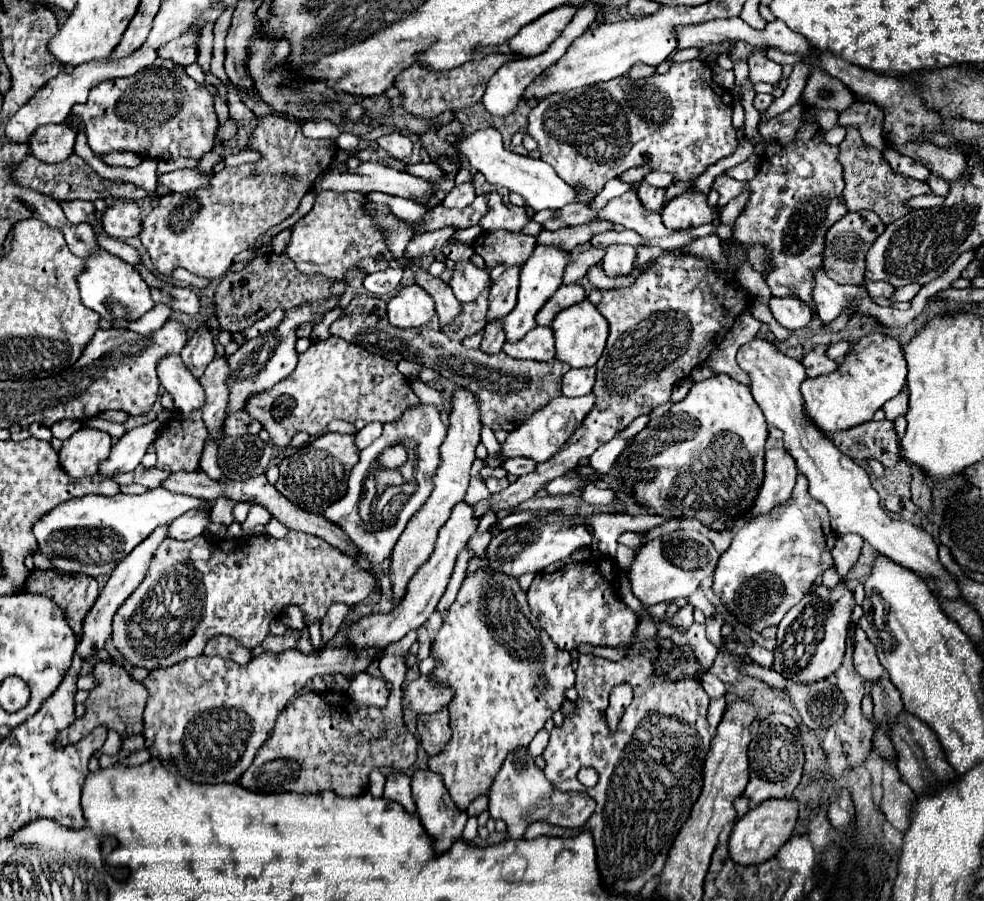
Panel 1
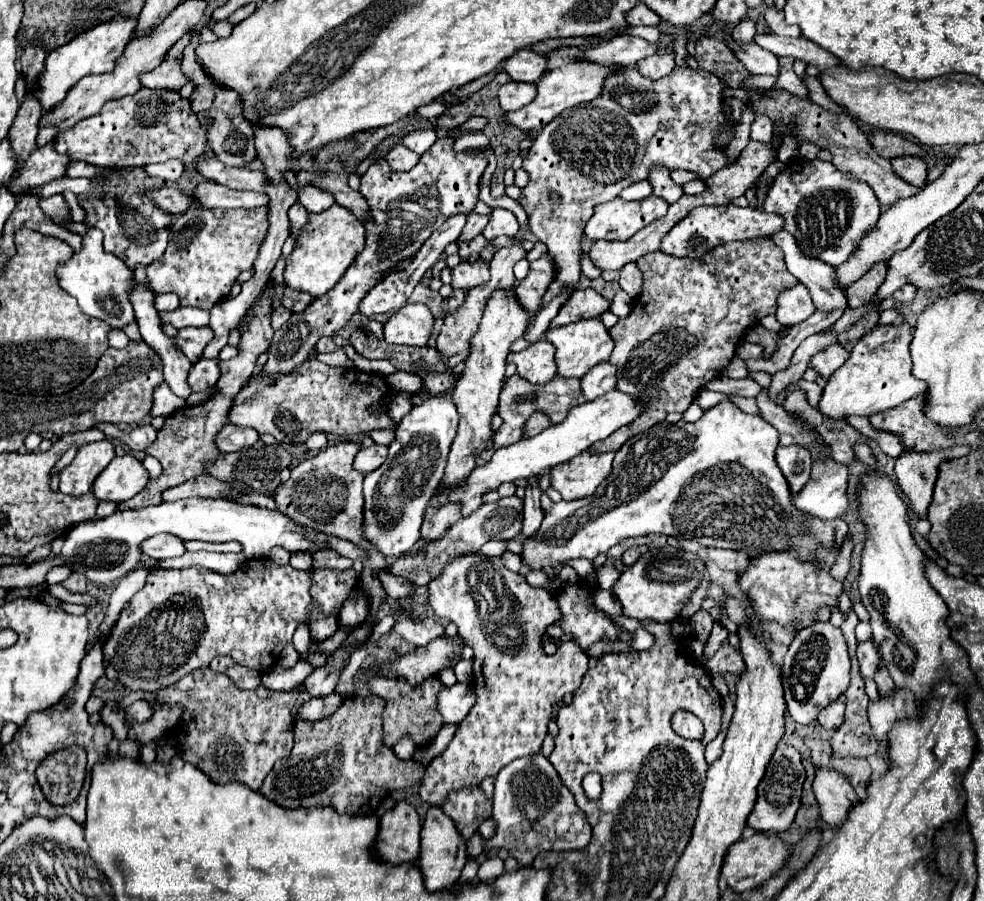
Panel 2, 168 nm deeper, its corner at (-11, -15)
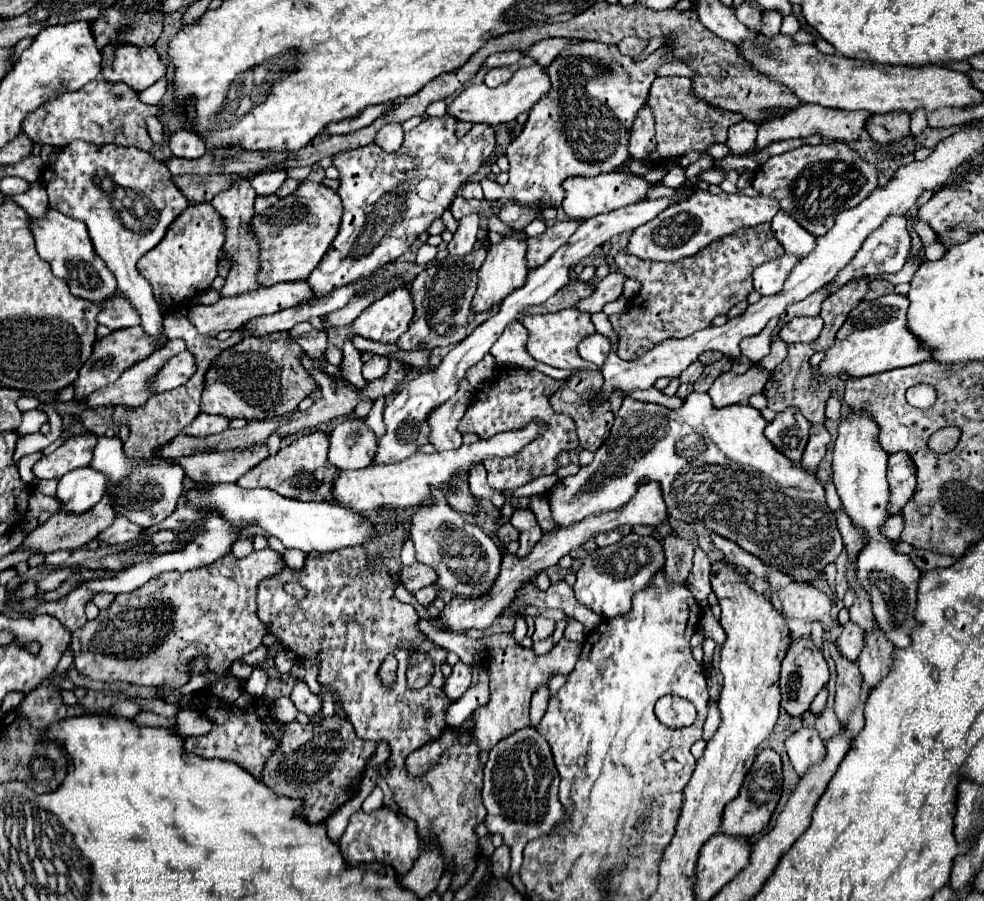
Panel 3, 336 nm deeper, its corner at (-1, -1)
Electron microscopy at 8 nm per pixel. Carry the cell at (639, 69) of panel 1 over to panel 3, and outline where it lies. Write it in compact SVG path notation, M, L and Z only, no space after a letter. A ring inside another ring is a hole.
M626 37L624 41L618 43L618 49L620 49L624 55L628 55L628 57L640 55L642 51L646 51L646 47L648 47L648 41L646 41L646 39L640 39L640 37Z

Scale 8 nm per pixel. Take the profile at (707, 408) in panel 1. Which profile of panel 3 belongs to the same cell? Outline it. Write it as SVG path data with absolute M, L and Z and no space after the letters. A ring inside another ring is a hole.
M690 393L688 399L684 401L682 407L678 409L668 409L664 405L654 405L654 403L642 403L642 401L636 401L632 397L626 397L620 411L616 413L616 421L610 429L610 435L606 437L606 441L600 445L600 449L596 451L596 457L590 465L586 467L580 467L580 471L576 475L570 475L570 477L564 477L560 479L548 493L548 501L550 501L550 511L552 511L552 519L554 519L554 525L556 527L570 527L574 523L580 523L582 519L586 519L588 515L594 515L594 513L610 513L610 511L620 511L638 491L640 487L640 481L656 481L660 485L660 491L662 491L662 497L664 497L664 503L666 503L666 511L670 517L674 517L676 521L686 521L686 523L702 523L714 531L716 535L720 537L726 537L734 543L738 543L744 551L760 557L766 565L774 565L778 567L782 573L788 573L788 575L794 575L796 581L802 581L802 583L808 583L808 581L814 581L820 577L820 571L836 561L836 557L840 555L844 543L842 543L842 535L836 527L836 517L832 515L828 503L826 503L826 495L824 495L824 489L822 485L818 483L816 477L810 477L810 473L802 473L802 467L792 467L792 461L788 461L780 451L776 451L776 447L764 437L764 427L766 427L766 419L760 415L758 409L750 407L748 403L736 403L736 405L726 405L726 407L720 407L716 409L708 397L708 393Z

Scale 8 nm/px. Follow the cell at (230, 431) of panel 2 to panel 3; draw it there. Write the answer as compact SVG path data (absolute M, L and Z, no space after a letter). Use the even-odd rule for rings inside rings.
M200 413L188 427L186 427L186 435L192 437L208 437L208 435L218 435L222 431L226 431L230 425L230 419L220 417L220 415L206 415Z

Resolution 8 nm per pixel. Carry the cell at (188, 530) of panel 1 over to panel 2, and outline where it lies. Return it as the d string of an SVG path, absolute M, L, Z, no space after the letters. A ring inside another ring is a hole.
M154 535L152 539L144 541L144 555L160 561L160 559L168 559L168 557L180 557L184 555L184 543L182 539L174 537L174 535Z

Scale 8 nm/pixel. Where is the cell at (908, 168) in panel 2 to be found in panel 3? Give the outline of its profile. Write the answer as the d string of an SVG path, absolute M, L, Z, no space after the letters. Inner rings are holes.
M906 113L872 115L870 125L866 125L866 131L878 145L882 145L882 147L894 145L908 137L910 117L906 117Z

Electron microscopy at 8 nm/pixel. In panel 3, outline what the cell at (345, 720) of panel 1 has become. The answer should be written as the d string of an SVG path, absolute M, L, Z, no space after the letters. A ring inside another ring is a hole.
M334 713L320 723L286 723L284 737L264 765L264 785L278 795L304 799L302 815L310 823L326 821L338 807L358 793L366 763L376 753L376 743L360 739L348 717Z

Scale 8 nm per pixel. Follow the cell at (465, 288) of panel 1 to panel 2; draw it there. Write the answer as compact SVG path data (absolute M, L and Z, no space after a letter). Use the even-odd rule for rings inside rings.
M478 259L474 263L458 263L452 269L452 287L472 289L490 279L490 267L486 261Z

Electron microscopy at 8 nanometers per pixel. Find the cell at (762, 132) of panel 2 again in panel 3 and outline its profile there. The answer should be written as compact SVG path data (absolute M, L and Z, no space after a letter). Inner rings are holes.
M744 119L742 123L736 123L734 127L730 127L730 133L728 133L730 155L750 151L754 147L754 141L756 141L756 131L758 131L758 125L748 121L748 119Z

